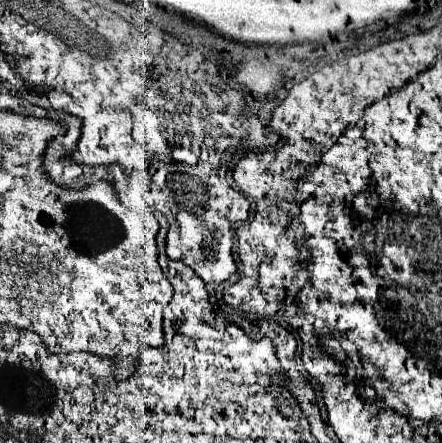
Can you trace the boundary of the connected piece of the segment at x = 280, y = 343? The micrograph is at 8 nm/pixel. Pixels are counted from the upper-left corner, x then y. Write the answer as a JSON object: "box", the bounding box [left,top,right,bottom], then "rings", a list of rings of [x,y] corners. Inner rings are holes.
{"box":[262,319,296,365],"rings":[[[262,319],[262,335],[266,335],[272,341],[274,353],[276,353],[276,357],[278,357],[278,361],[282,365],[294,361],[296,339],[294,339],[294,335],[288,329],[284,329],[282,325],[278,325],[276,321]]]}

